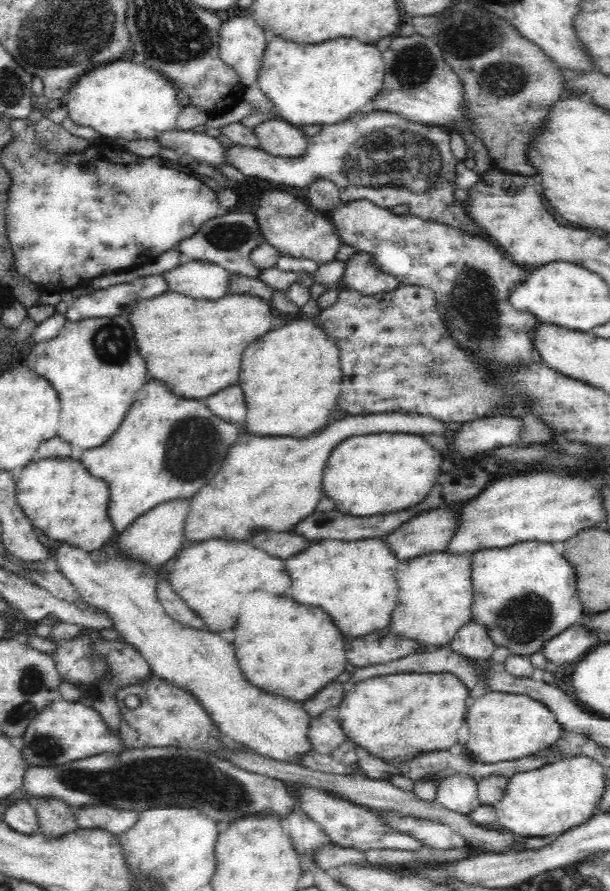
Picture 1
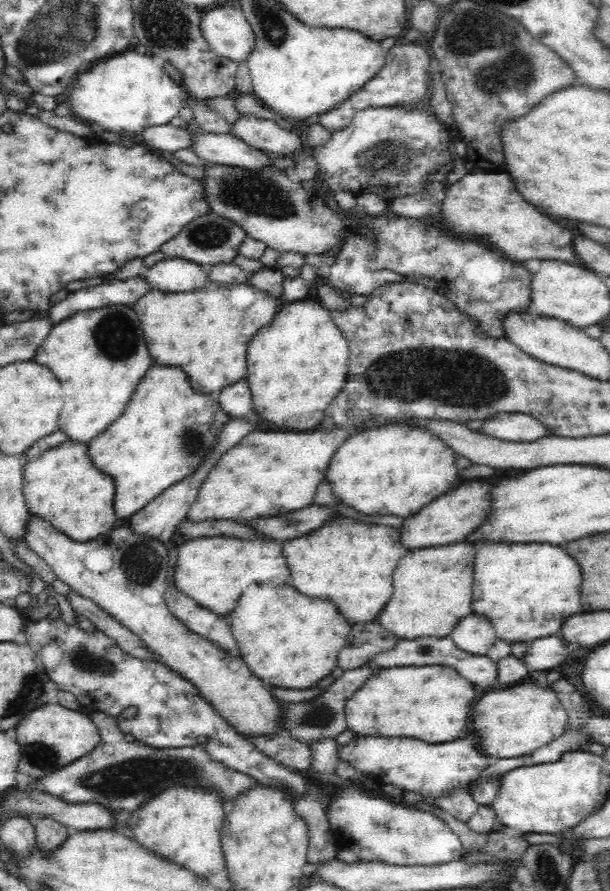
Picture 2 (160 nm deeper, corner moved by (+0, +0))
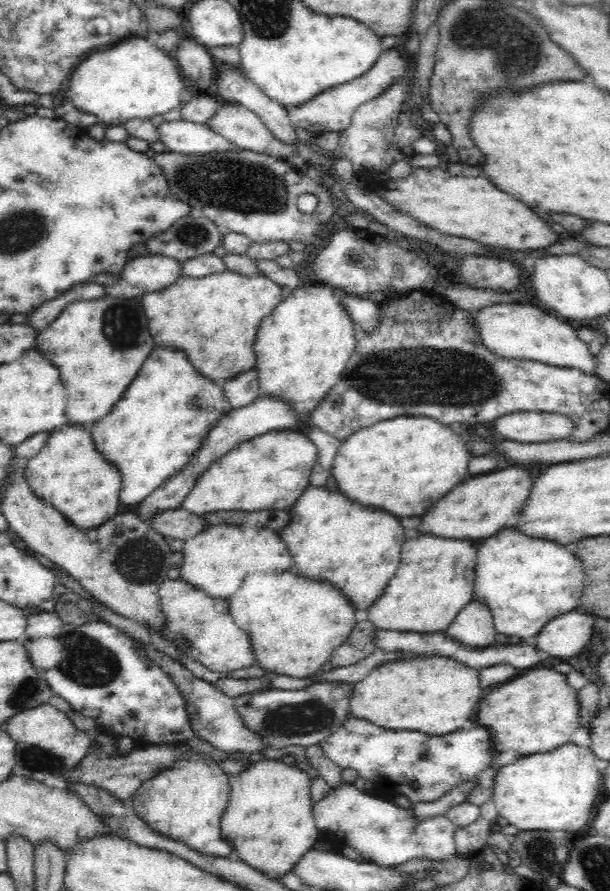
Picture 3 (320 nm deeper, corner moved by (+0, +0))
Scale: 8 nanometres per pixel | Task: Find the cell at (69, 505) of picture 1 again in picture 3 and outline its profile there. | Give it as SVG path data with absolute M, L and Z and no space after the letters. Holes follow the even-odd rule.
M67 422L52 430L40 452L24 461L24 476L38 498L59 510L80 530L98 528L120 512L122 473L96 449L87 425Z

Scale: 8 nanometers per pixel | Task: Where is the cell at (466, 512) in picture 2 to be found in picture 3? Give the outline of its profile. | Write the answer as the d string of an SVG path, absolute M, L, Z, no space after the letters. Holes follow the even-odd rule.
M510 464L504 470L490 472L486 476L476 476L472 480L462 481L442 500L438 500L428 512L422 515L419 534L435 534L444 538L488 538L504 527L515 526L524 502L530 494L530 484L534 476L530 466Z

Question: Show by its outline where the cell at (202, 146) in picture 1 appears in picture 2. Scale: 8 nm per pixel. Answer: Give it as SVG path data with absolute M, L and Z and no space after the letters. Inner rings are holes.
M172 125L146 126L141 132L142 142L158 151L176 152L180 148L188 148L192 140L192 132L185 128L177 128Z

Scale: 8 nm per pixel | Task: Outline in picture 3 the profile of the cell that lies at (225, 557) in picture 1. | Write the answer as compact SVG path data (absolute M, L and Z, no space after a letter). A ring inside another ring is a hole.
M250 522L210 525L196 532L194 536L184 539L181 552L184 562L178 566L180 578L204 591L206 595L224 600L236 594L250 570L276 574L293 567L292 555L279 533L265 526L256 528Z

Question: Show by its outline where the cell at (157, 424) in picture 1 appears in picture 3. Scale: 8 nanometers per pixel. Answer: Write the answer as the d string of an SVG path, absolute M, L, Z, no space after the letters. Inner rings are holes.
M155 344L154 350L146 358L144 366L140 368L138 376L132 380L129 388L126 388L122 398L112 404L106 416L102 416L90 426L96 449L122 473L120 502L126 506L142 502L165 480L182 470L182 467L194 456L194 452L202 447L210 429L230 412L230 408L232 406L224 396L221 383L200 376L182 350L160 348Z

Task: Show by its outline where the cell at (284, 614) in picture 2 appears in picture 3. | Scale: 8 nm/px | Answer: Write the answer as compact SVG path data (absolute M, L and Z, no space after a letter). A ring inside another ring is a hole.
M250 572L229 602L231 617L237 626L250 632L250 642L257 666L267 672L306 678L320 671L330 652L338 648L357 623L354 606L329 580L310 580L298 573L264 574Z

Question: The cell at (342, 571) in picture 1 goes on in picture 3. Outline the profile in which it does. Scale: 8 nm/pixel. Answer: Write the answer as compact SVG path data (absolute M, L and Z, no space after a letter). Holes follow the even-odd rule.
M308 484L296 502L286 509L290 520L278 533L286 543L293 558L292 570L312 580L329 580L346 594L347 599L360 610L368 608L386 588L388 580L394 576L398 564L402 543L406 540L400 517L384 510L368 508L364 504L350 500L339 488Z

